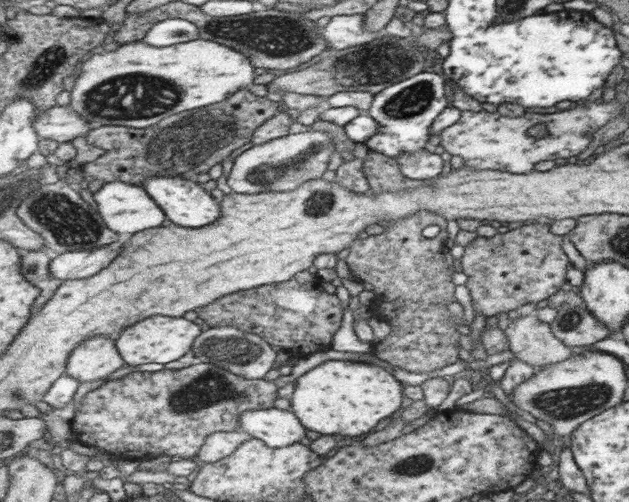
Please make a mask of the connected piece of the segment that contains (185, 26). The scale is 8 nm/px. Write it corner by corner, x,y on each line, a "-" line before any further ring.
169,18
151,27
151,31
143,37
143,42
149,45
167,47
199,39
197,27
190,21
179,18

